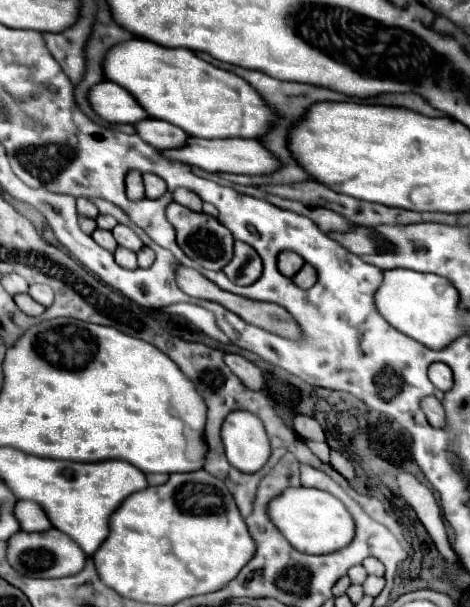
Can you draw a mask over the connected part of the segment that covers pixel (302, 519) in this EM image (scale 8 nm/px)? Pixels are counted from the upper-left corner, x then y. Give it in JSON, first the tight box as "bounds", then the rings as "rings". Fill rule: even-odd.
{"bounds":[266,488,354,554],"rings":[[[286,488],[282,494],[272,498],[266,508],[280,534],[304,554],[328,554],[344,548],[354,538],[354,520],[344,504],[328,492],[320,492],[318,488]]]}

